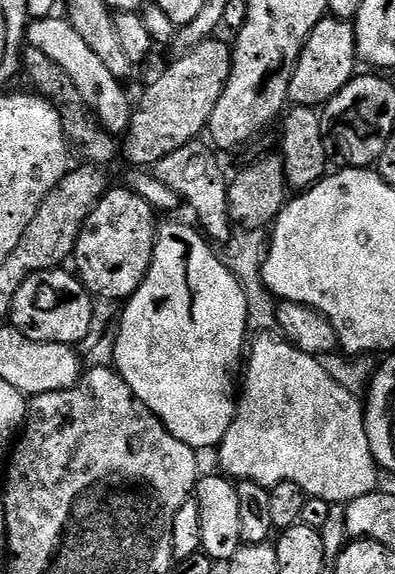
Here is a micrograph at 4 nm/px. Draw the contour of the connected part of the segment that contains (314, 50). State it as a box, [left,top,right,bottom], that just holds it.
[288,16,358,108]

